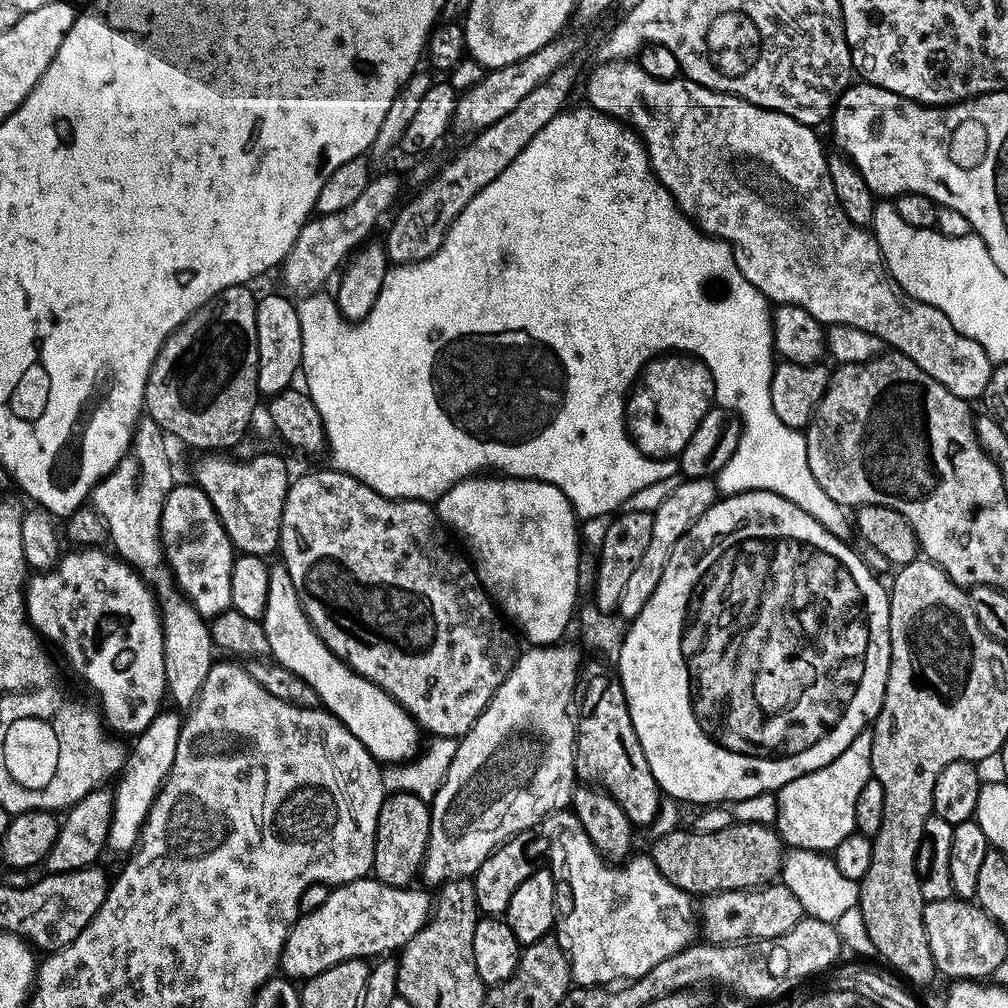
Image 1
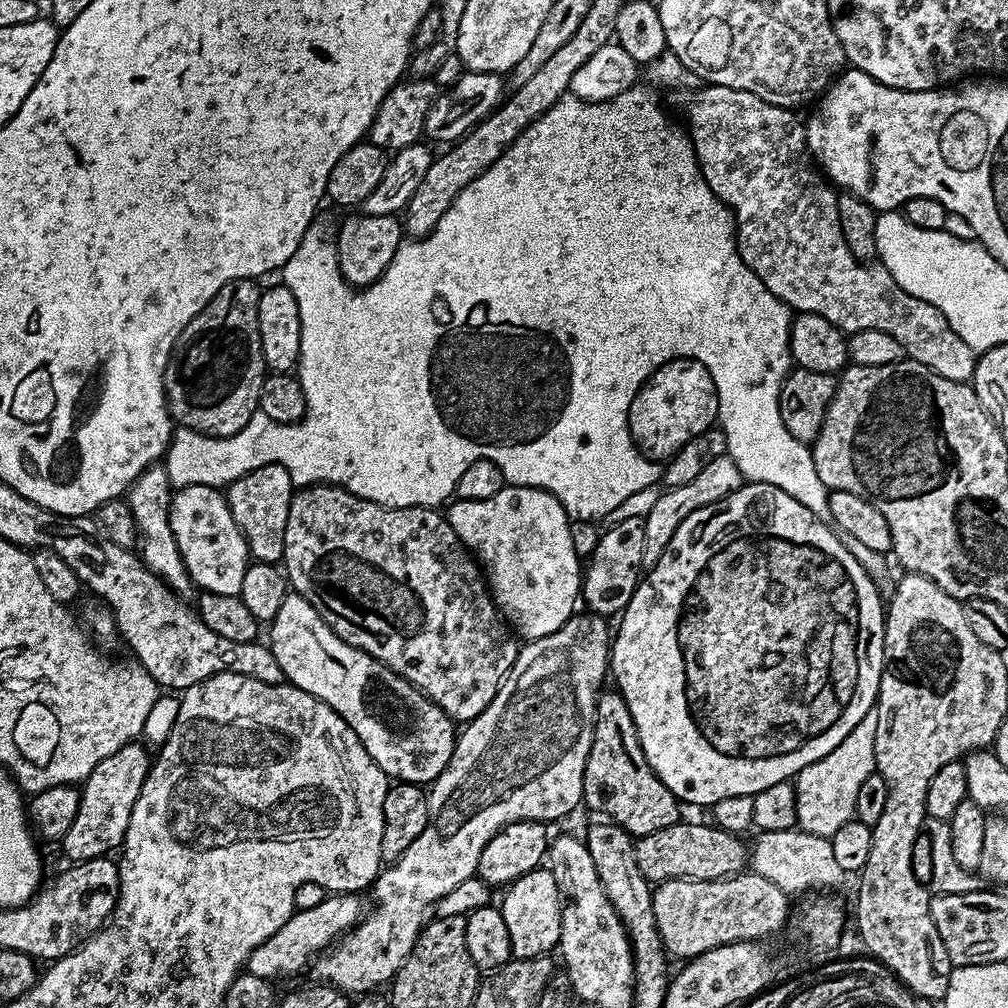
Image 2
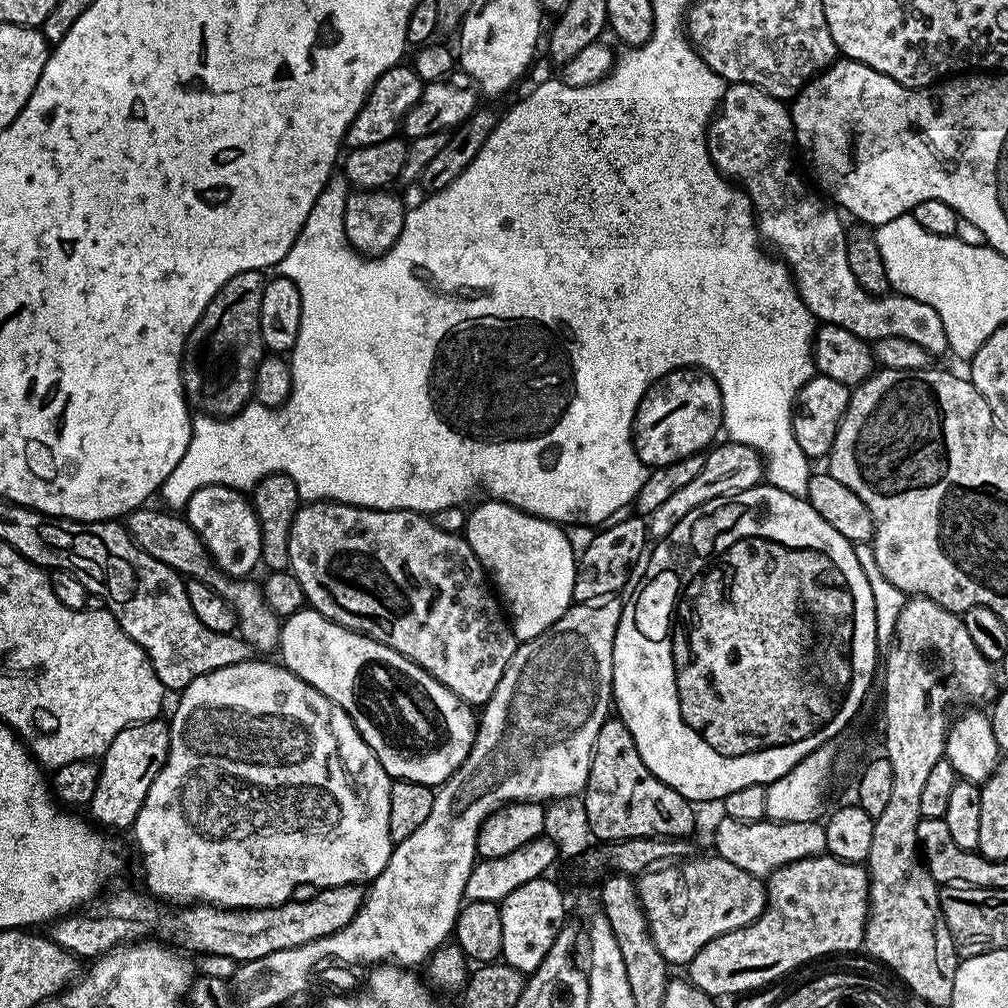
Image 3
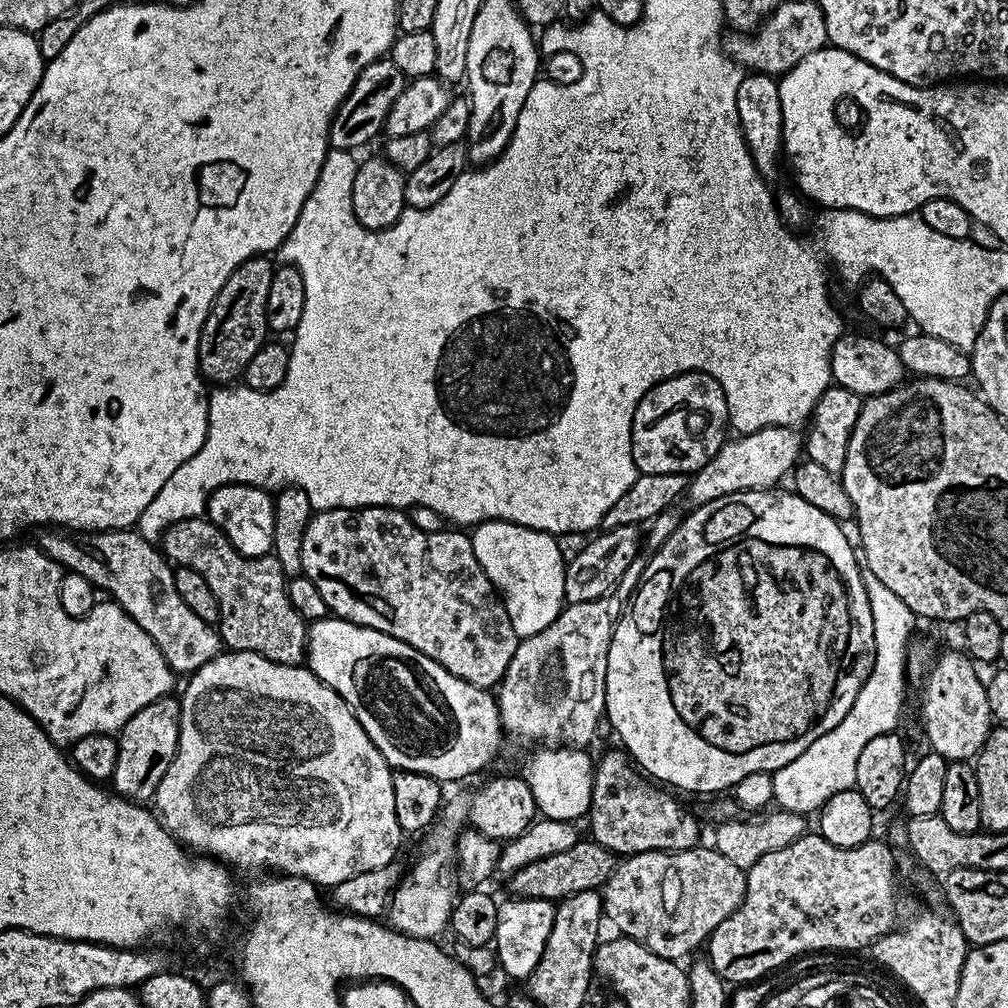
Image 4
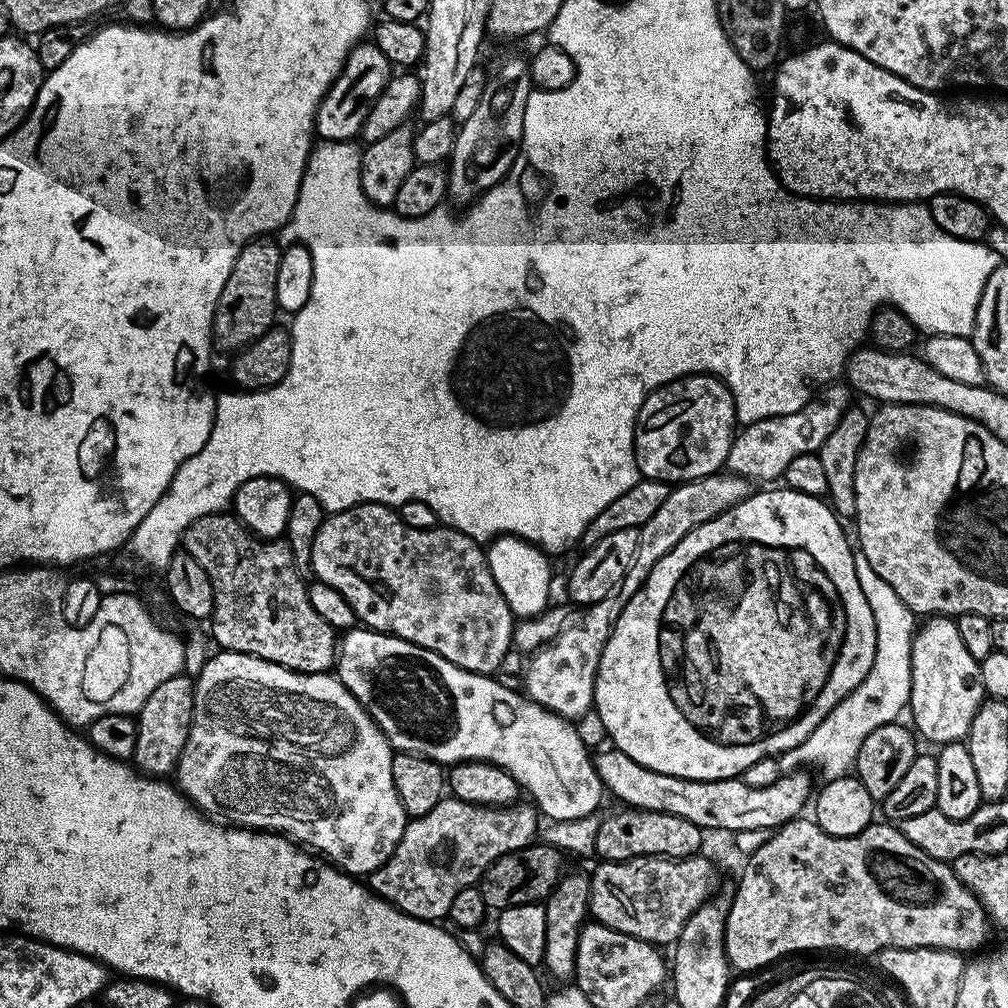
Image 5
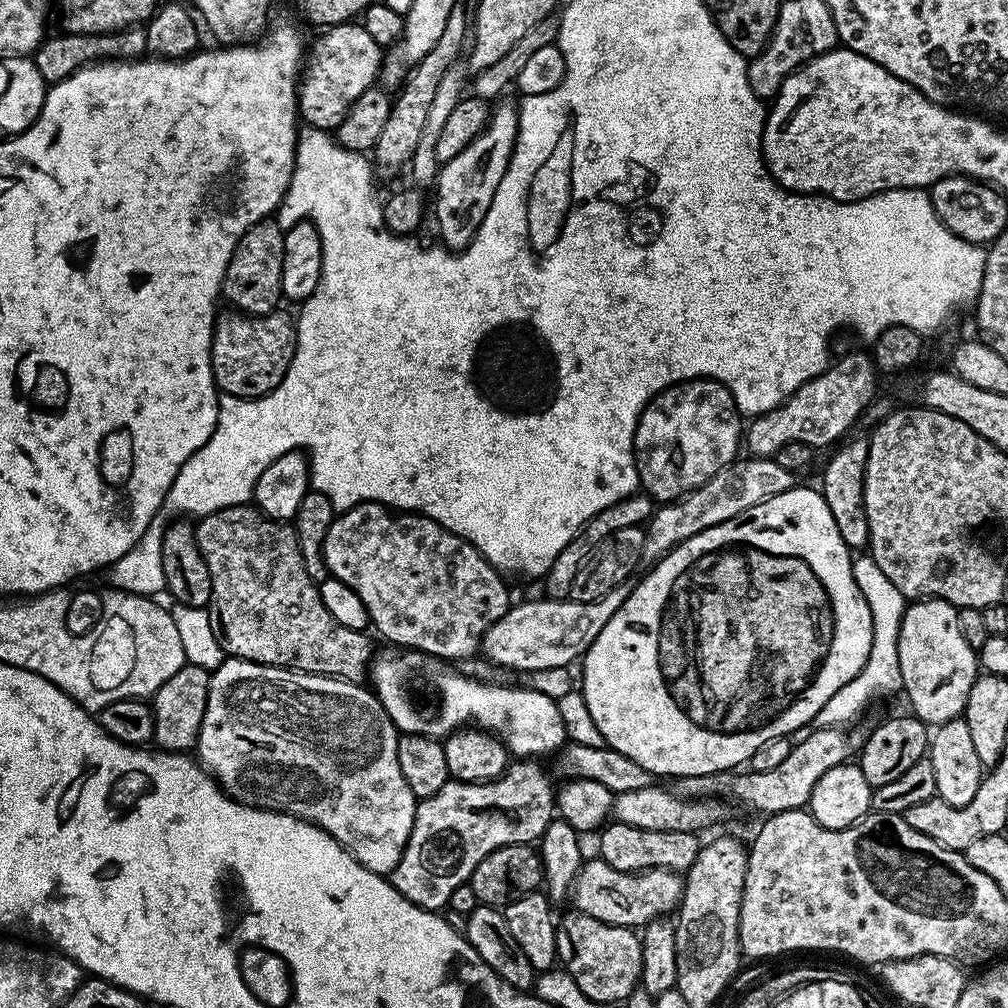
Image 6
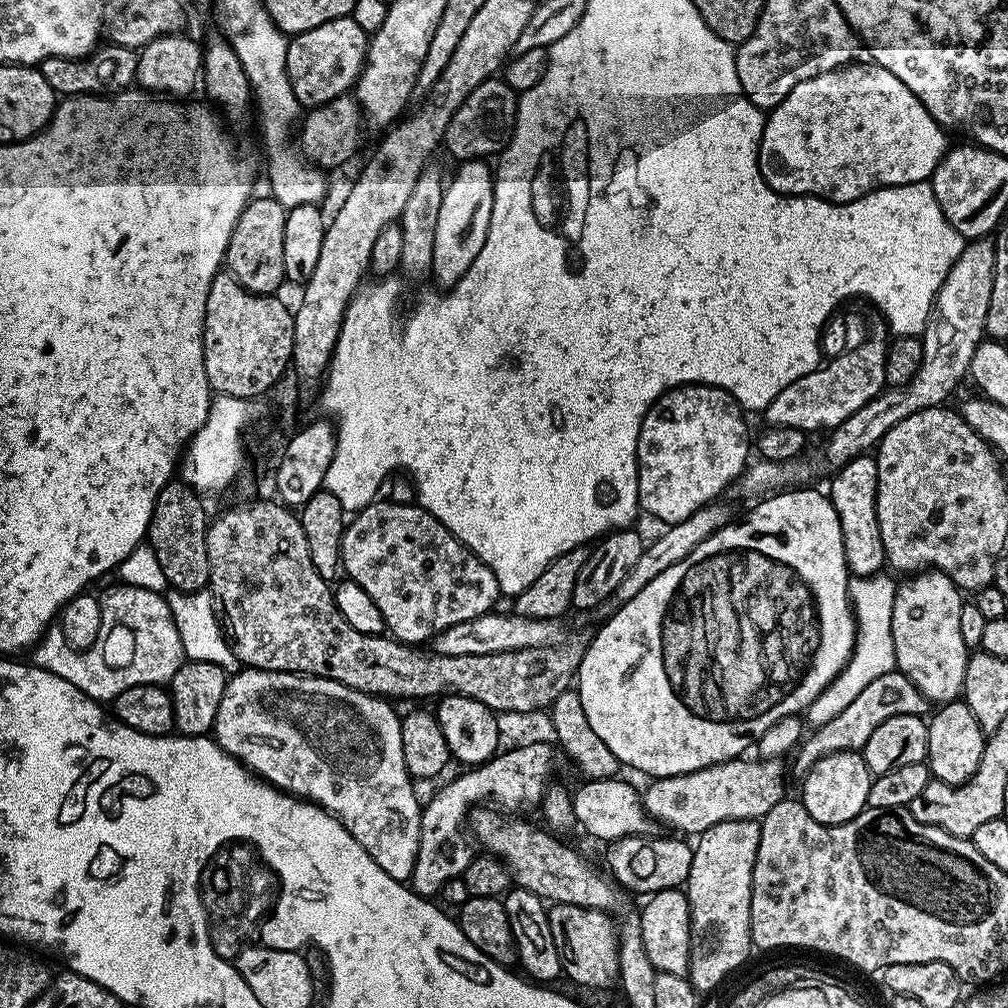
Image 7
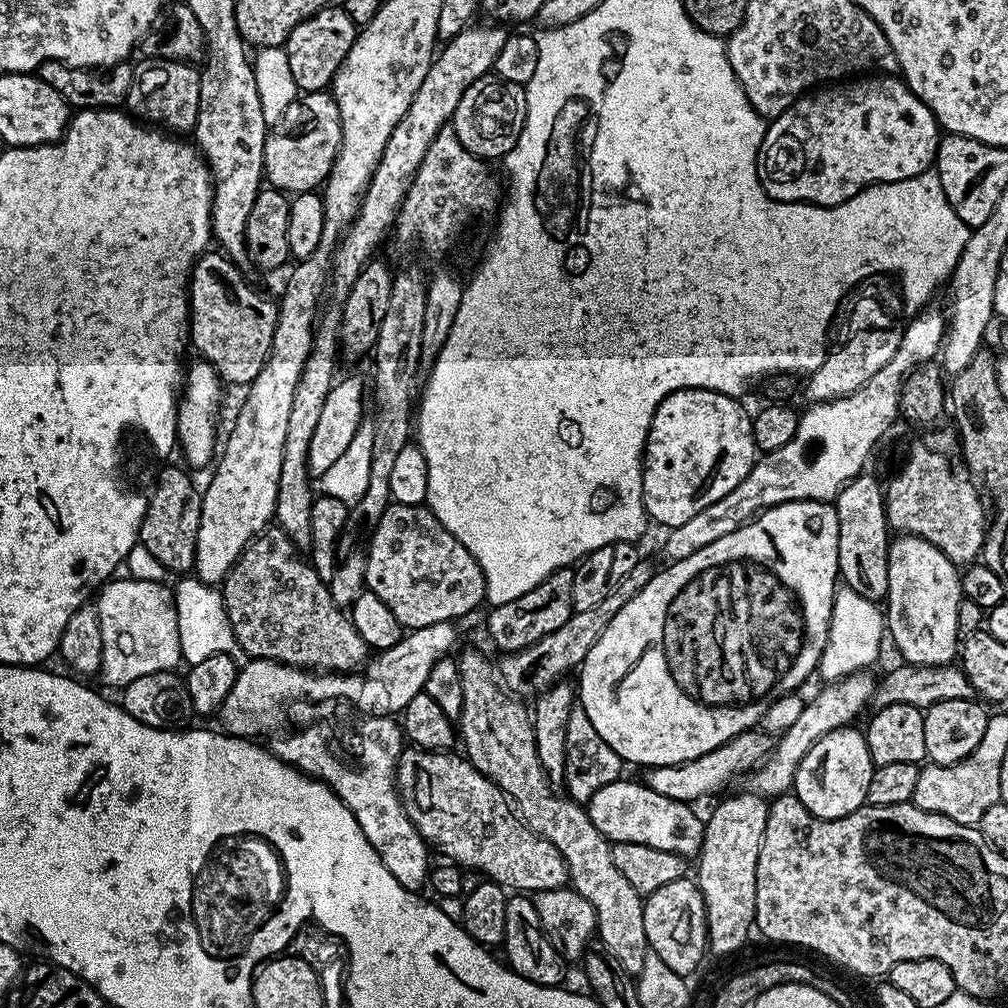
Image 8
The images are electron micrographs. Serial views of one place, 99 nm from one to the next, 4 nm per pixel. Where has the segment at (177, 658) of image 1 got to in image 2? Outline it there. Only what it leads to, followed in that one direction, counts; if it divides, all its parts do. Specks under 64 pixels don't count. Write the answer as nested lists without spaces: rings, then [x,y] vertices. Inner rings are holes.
[[[153,466],[144,469],[126,493],[128,511],[131,512],[138,533],[138,555],[144,565],[155,576],[159,576],[177,596],[188,598],[194,592],[194,585],[188,577],[186,566],[180,557],[178,546],[174,542],[174,534],[168,521],[168,507],[172,505],[173,489],[168,483],[168,473],[163,467]]]

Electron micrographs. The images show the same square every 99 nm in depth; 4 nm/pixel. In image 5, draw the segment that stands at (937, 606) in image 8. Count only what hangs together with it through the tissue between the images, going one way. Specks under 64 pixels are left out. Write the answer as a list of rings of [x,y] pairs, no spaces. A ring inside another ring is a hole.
[[[933,616],[925,619],[915,629],[912,642],[912,681],[907,707],[912,710],[911,723],[921,737],[925,736],[935,746],[955,744],[963,741],[970,730],[970,722],[974,722],[974,714],[978,714],[980,705],[986,699],[986,693],[980,677],[980,661],[970,658],[966,645],[958,634],[955,619],[946,616]]]

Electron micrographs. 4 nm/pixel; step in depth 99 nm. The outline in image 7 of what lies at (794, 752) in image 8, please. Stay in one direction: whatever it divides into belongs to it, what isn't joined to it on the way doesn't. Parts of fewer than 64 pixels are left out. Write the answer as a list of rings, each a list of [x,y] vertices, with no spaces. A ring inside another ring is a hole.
[[[736,757],[726,763],[712,764],[709,768],[700,771],[688,772],[686,775],[674,775],[657,777],[653,779],[646,790],[643,789],[641,802],[645,815],[653,821],[657,820],[672,828],[673,831],[686,836],[699,836],[718,822],[732,820],[763,819],[774,806],[778,806],[780,800],[785,799],[784,792],[784,763],[783,759],[756,759]]]

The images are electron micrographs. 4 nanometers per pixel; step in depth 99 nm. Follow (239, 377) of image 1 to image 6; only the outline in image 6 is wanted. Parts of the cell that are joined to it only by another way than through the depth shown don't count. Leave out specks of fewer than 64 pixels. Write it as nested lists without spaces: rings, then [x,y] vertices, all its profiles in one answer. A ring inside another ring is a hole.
[[[275,219],[260,220],[242,234],[230,262],[226,266],[222,296],[232,303],[231,307],[241,314],[266,316],[277,311],[282,293],[282,254],[284,253],[285,229]]]

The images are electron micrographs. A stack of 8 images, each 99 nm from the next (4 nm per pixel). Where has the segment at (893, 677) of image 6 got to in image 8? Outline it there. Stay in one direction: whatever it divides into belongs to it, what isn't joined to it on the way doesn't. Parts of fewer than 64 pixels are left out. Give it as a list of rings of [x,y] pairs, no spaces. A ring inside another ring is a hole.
[[[847,585],[836,591],[835,602],[832,604],[831,628],[828,631],[827,646],[823,650],[817,668],[817,675],[823,683],[832,683],[850,673],[863,671],[873,667],[886,638],[886,616],[883,609],[870,599],[862,598],[860,594]]]

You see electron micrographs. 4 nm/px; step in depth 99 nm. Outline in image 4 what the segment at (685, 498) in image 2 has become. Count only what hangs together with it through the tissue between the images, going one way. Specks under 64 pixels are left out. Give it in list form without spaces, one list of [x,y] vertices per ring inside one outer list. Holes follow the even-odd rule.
[[[770,425],[757,432],[745,432],[737,435],[737,440],[729,439],[691,477],[686,489],[687,499],[692,499],[693,505],[699,506],[717,500],[723,496],[729,496],[735,492],[763,492],[777,487],[780,479],[787,477],[795,469],[802,456],[804,436],[795,427],[783,428]]]

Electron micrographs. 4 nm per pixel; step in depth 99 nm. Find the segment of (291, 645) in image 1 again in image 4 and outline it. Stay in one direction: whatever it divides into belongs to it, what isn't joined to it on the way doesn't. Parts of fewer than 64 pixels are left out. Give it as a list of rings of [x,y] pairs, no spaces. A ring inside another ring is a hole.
[[[333,616],[313,621],[308,629],[306,662],[309,671],[312,671],[322,682],[329,684],[347,702],[352,713],[358,718],[359,725],[365,730],[370,740],[378,746],[379,752],[386,758],[389,767],[394,770],[424,773],[441,782],[460,780],[478,773],[497,754],[500,748],[500,739],[505,739],[506,733],[500,722],[500,705],[497,697],[489,689],[479,688],[454,674],[450,674],[440,663],[434,662],[432,658],[427,658],[421,651],[414,650],[414,646],[406,646],[406,642],[382,634],[373,628],[358,626],[356,623]]]

